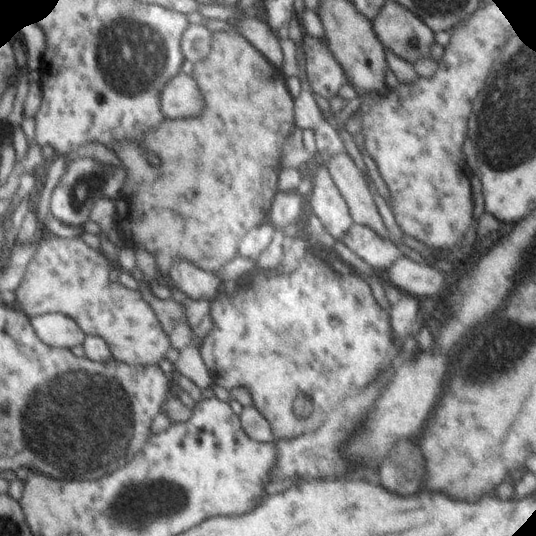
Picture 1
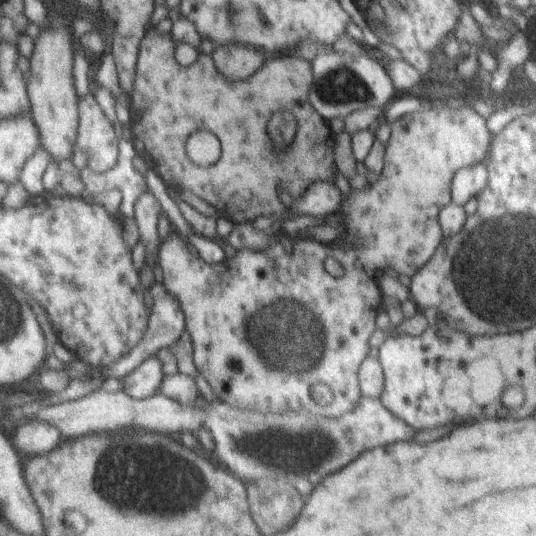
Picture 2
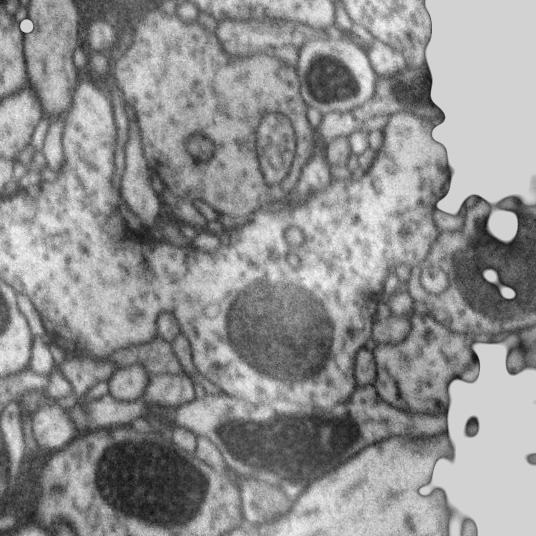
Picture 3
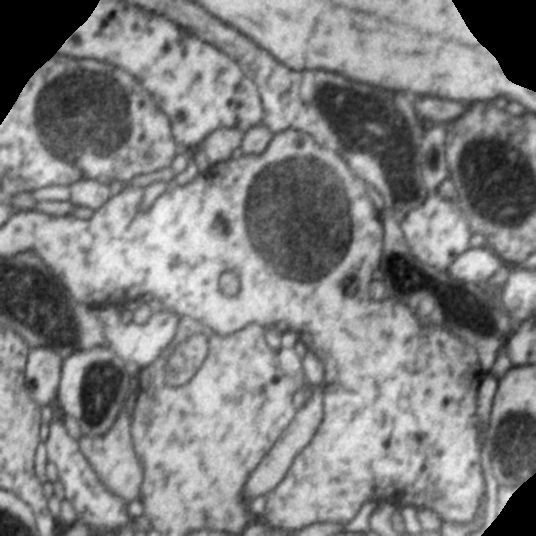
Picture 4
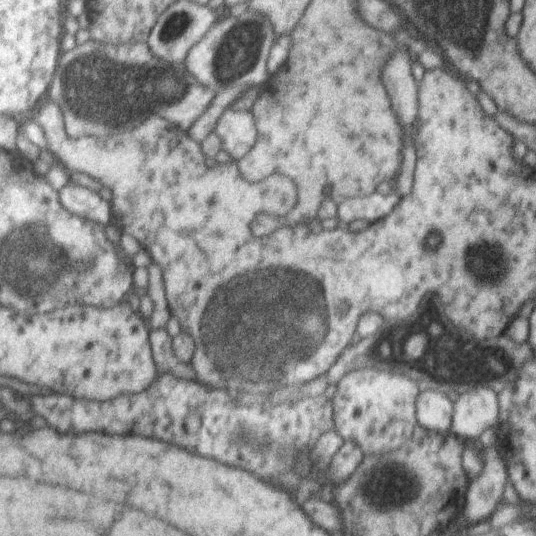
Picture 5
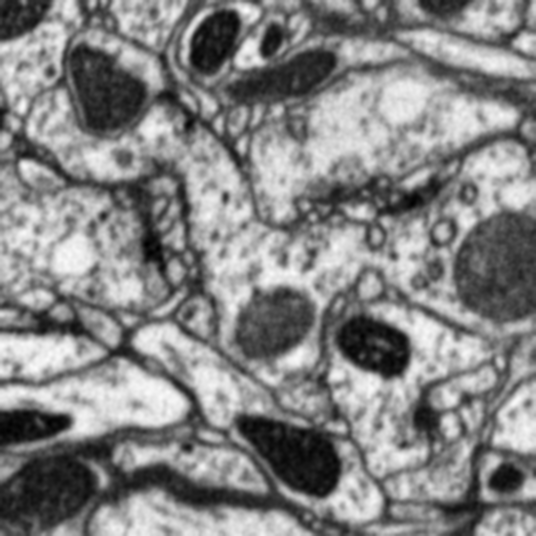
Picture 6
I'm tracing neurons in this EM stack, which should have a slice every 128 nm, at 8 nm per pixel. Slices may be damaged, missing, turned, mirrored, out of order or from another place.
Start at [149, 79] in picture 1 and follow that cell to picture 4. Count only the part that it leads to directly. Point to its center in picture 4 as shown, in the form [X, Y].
[98, 508]

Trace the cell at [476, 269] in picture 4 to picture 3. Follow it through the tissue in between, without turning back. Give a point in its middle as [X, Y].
[129, 384]

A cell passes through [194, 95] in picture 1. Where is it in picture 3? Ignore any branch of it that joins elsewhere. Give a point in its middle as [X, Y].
[243, 39]

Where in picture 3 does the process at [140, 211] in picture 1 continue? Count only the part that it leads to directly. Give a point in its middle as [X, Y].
[175, 76]

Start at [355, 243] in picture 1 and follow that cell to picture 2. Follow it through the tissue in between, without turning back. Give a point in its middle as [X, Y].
[166, 323]

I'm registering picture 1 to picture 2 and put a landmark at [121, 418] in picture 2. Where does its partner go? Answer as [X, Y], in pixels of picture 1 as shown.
[476, 293]

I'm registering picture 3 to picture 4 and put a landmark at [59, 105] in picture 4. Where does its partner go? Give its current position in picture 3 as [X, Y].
[531, 256]

